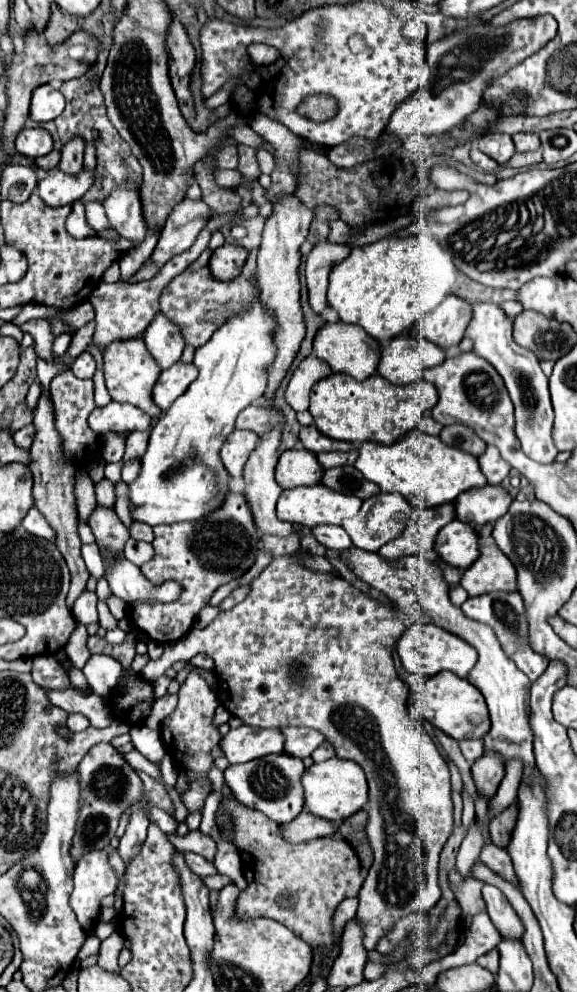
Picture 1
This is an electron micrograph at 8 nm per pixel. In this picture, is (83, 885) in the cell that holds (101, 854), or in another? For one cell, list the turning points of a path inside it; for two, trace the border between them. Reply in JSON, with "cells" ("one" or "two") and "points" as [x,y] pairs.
{"cells":"one","points":[[93,869]]}

